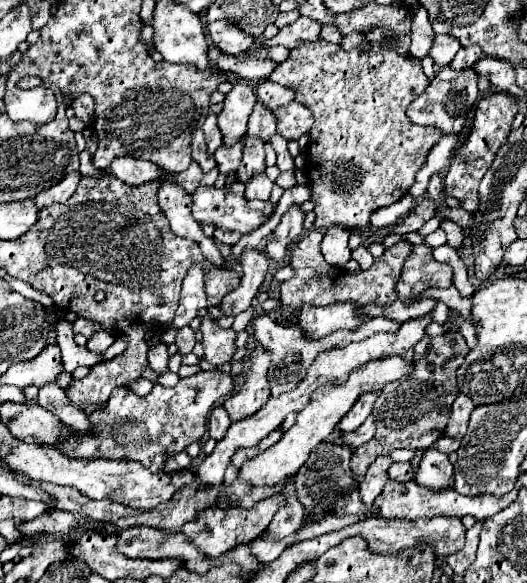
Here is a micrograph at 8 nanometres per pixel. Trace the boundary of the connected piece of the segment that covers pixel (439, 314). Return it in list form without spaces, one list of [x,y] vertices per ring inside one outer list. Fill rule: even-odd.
[[[437,302],[437,306],[433,308],[433,312],[429,312],[429,316],[433,318],[433,322],[437,324],[445,324],[449,318],[449,308],[443,302]]]

